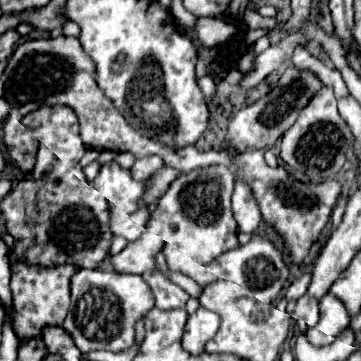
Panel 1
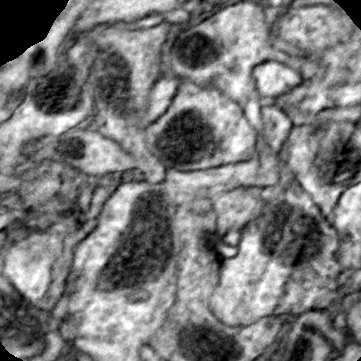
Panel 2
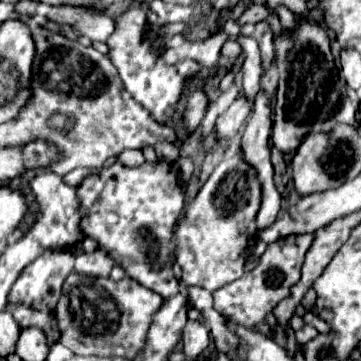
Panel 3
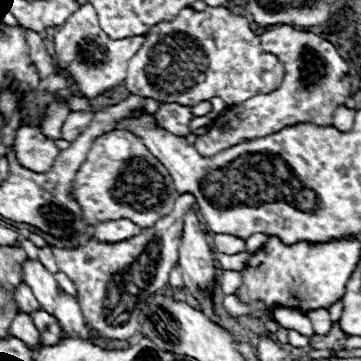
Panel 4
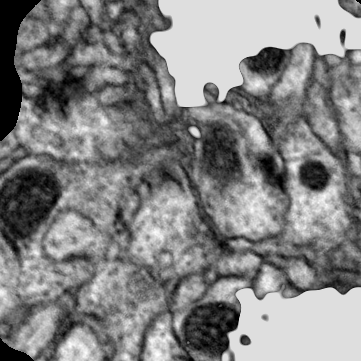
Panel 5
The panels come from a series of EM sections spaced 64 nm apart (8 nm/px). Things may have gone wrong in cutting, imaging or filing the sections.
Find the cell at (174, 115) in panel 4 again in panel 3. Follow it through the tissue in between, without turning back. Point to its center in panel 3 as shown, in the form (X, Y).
(131, 211)

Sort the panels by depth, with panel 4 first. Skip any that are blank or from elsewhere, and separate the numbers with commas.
4, 2, 1, 5, 3

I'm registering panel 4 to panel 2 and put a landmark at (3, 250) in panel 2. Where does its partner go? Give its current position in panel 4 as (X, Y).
(323, 304)

